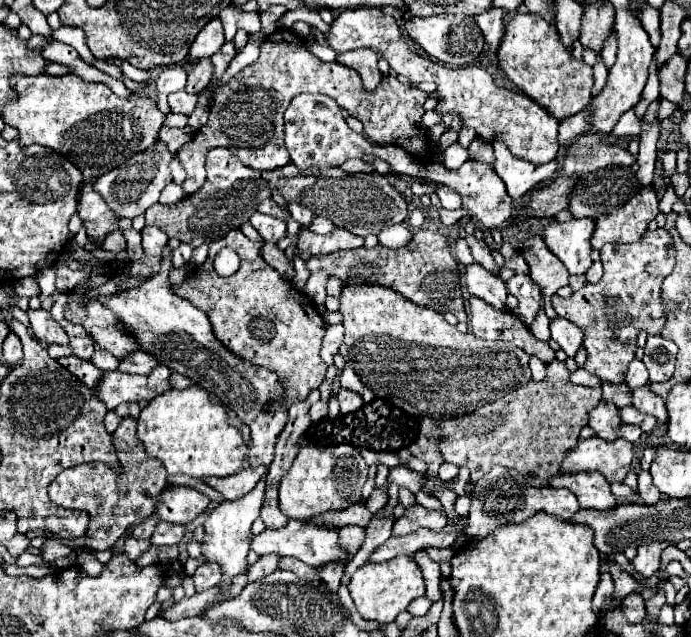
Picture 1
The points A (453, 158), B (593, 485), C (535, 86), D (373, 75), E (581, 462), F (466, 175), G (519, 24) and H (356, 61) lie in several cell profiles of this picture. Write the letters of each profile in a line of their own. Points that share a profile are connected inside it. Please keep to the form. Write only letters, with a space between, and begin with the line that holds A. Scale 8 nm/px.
A
B
C G
D H
E
F

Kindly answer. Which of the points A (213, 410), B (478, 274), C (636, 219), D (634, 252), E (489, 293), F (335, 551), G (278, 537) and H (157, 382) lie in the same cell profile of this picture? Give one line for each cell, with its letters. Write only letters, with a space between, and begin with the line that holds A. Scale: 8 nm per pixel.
A
B E
C
D
F G
H

